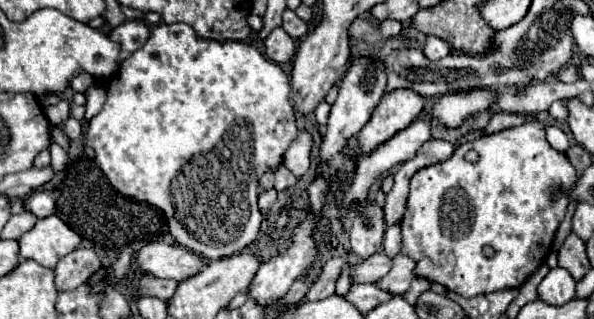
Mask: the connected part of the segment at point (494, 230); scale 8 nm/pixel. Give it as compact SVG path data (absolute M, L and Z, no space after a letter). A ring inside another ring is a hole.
M538 121L482 135L474 143L460 145L452 157L440 165L430 165L414 173L406 213L400 223L402 253L416 263L414 275L440 283L462 297L522 287L550 253L554 233L564 219L568 195L574 189L576 179L572 163L564 153L548 145L544 125ZM468 149L474 149L480 155L476 163L466 163L464 153Z

